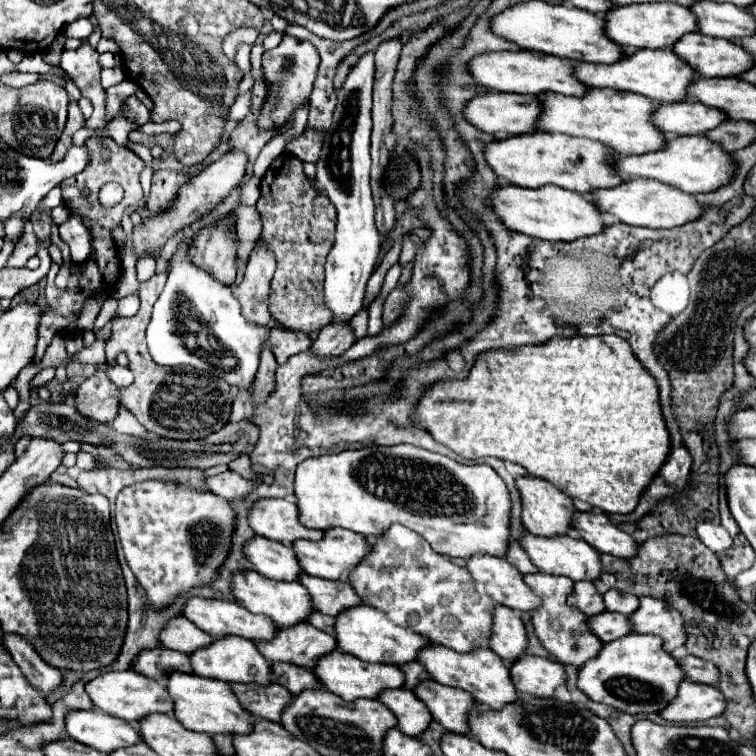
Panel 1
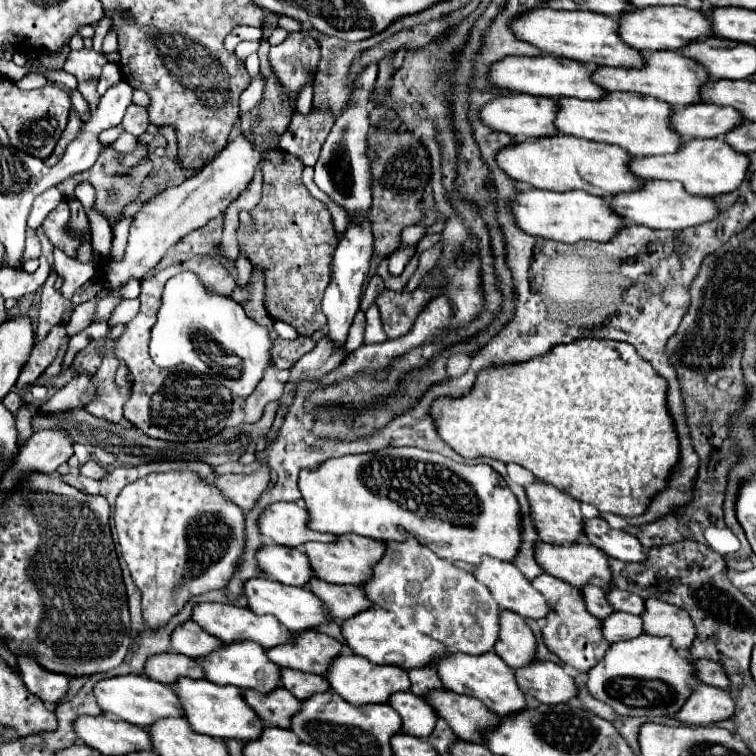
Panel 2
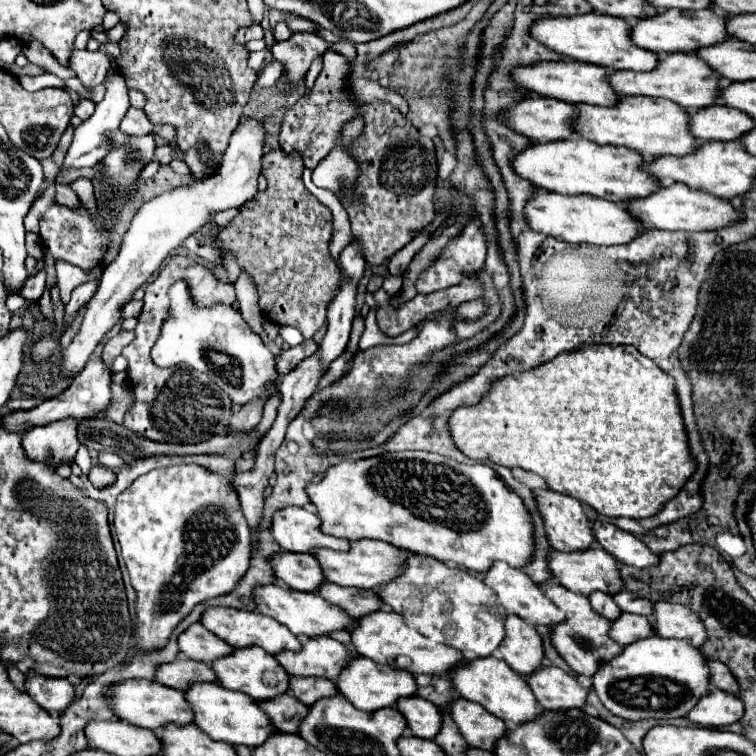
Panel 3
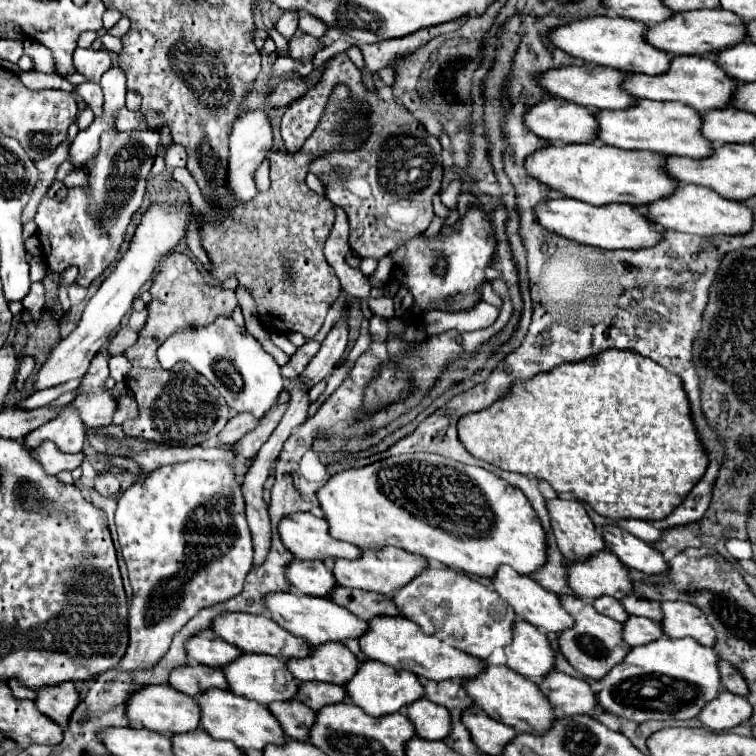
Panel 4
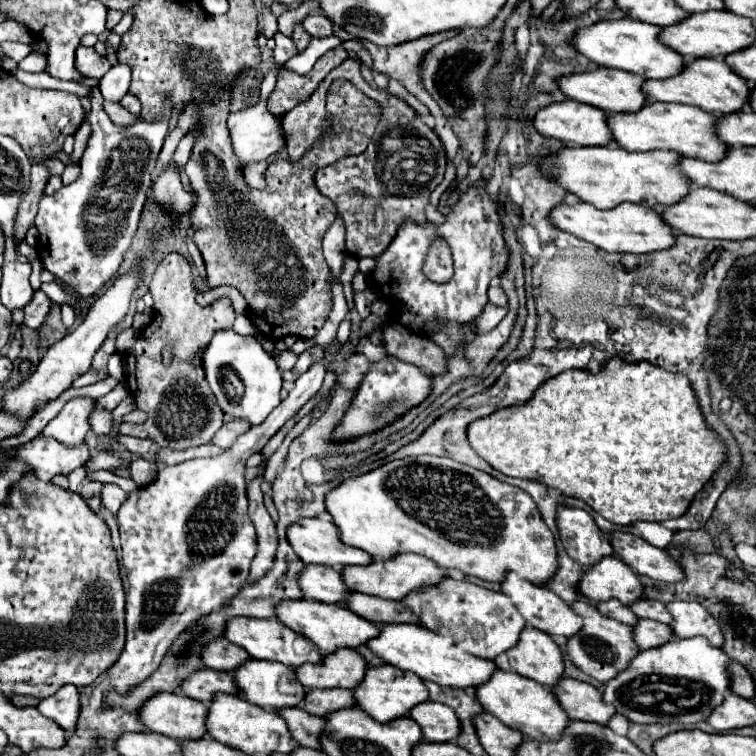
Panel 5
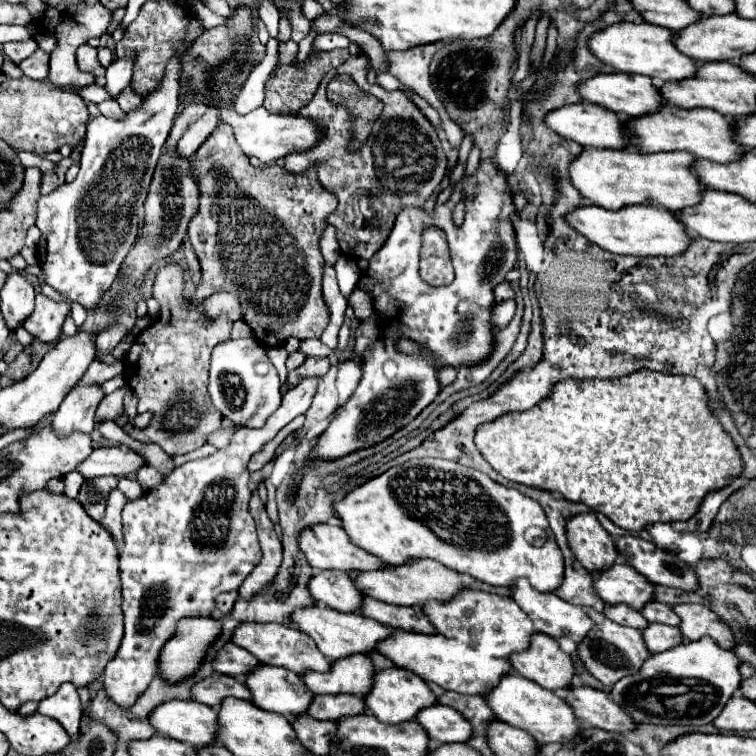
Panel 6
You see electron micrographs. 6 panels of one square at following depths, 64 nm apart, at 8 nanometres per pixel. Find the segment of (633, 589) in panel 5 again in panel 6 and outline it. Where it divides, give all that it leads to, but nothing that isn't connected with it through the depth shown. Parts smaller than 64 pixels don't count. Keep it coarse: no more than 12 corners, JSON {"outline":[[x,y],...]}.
{"outline":[[628,564],[598,572],[592,590],[606,604],[640,610],[652,584]]}

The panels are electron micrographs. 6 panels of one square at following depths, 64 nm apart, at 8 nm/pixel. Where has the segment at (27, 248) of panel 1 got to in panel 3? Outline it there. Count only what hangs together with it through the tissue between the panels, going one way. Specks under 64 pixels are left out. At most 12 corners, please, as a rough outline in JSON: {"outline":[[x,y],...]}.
{"outline":[[28,232],[28,254],[40,260],[44,248],[40,236]]}

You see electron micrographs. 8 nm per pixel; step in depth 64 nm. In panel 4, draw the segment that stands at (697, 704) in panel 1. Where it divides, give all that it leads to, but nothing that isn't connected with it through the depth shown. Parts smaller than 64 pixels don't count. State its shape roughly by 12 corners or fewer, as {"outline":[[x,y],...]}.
{"outline":[[720,692],[696,718],[710,730],[746,722],[746,698]]}

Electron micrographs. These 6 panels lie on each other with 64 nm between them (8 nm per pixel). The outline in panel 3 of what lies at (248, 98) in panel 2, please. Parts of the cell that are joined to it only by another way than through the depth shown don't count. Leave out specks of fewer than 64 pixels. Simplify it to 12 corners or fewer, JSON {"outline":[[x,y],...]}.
{"outline":[[272,62],[258,72],[254,92],[274,86],[282,76],[280,64]]}

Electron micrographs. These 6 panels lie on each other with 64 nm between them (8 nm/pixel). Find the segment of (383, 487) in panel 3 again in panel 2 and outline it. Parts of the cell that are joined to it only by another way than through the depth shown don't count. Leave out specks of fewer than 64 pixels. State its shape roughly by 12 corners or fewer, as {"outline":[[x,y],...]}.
{"outline":[[414,446],[302,468],[308,528],[512,560],[488,464]]}

